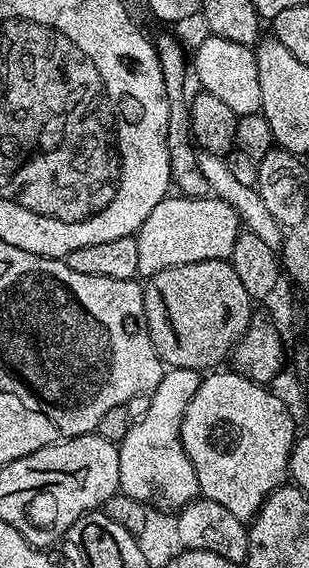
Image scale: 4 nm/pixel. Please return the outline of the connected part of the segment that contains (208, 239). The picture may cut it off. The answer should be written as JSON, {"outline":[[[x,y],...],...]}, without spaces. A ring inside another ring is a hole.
{"outline":[[[166,196],[151,208],[147,220],[143,220],[137,229],[139,244],[138,275],[148,280],[155,272],[179,264],[195,264],[199,260],[226,260],[235,248],[235,240],[243,229],[237,210],[231,208],[223,199],[216,196],[187,198],[184,196]]]}

